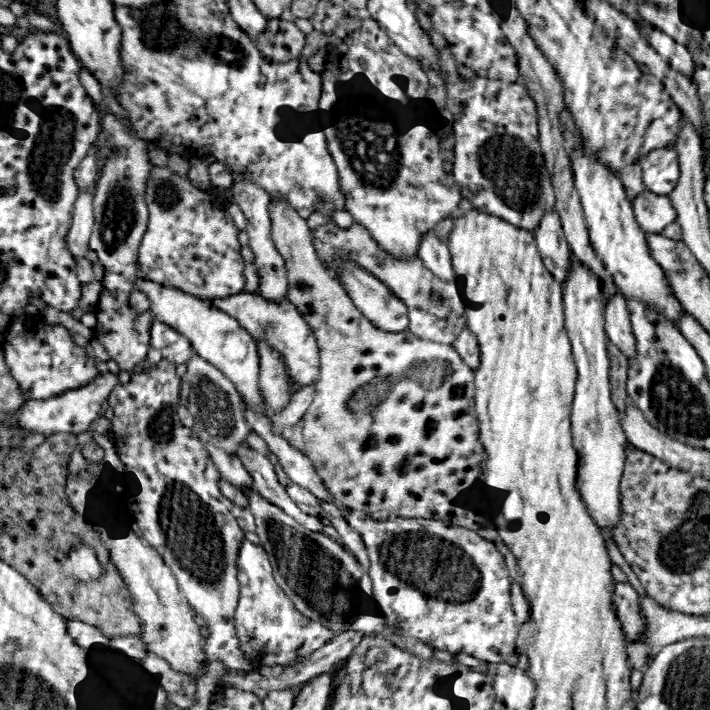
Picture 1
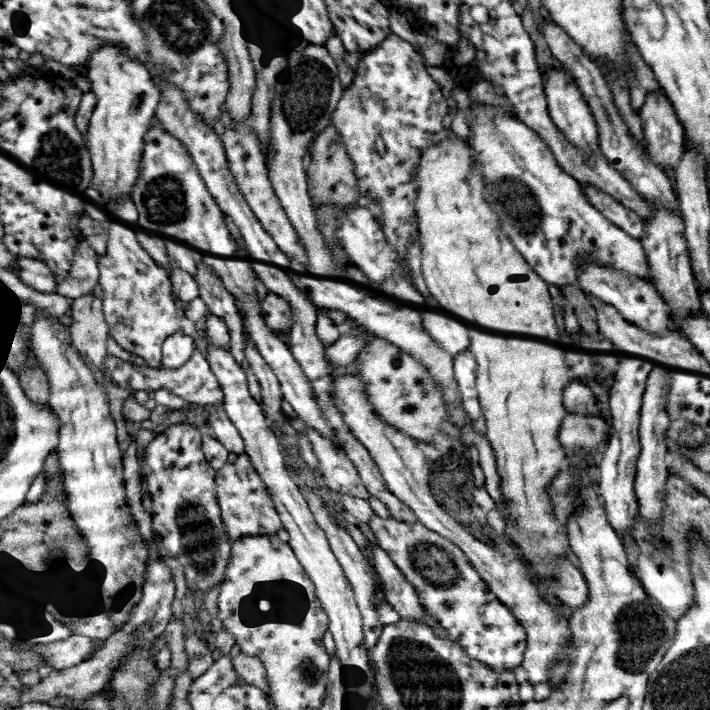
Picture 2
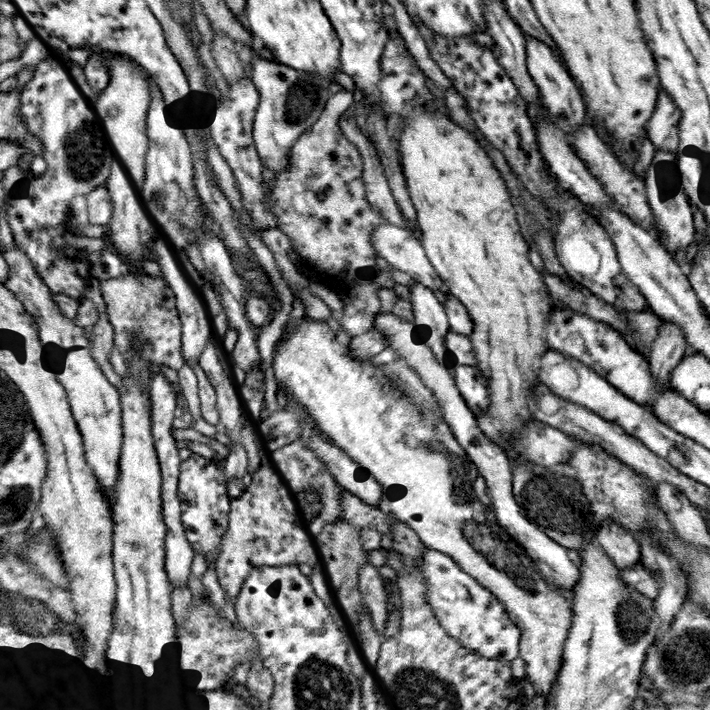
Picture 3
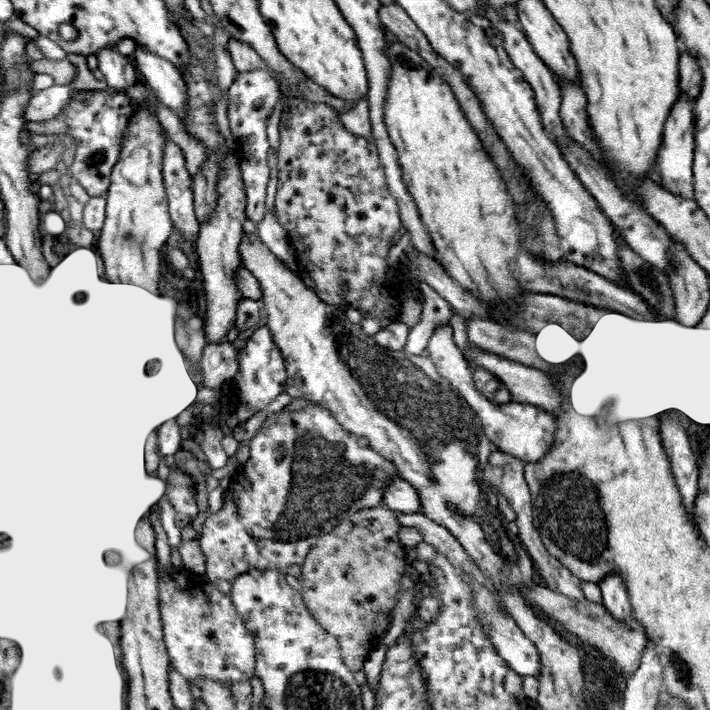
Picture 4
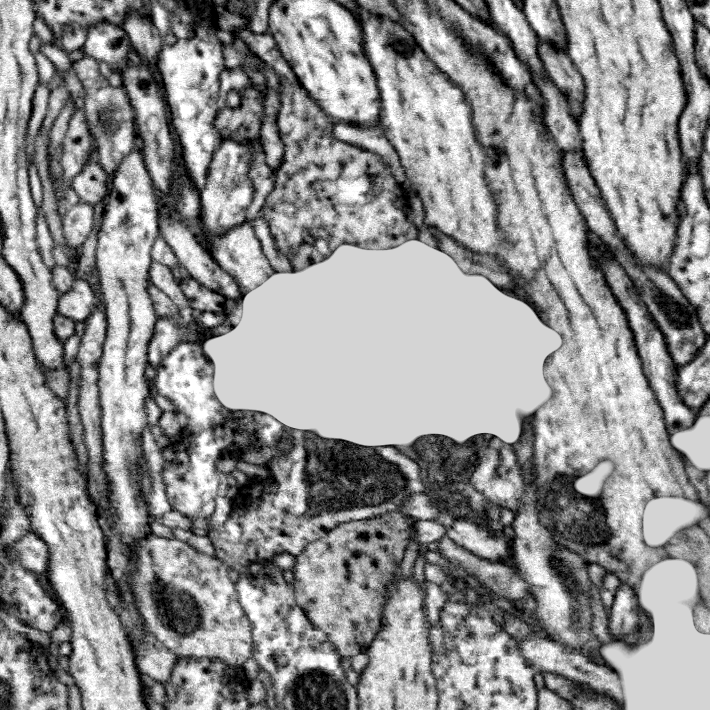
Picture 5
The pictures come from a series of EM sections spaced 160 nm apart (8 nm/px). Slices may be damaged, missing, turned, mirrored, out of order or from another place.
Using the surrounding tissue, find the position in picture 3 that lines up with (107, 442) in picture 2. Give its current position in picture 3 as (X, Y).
(121, 449)

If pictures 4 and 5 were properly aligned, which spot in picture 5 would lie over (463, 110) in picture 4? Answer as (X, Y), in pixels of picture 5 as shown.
(470, 113)

